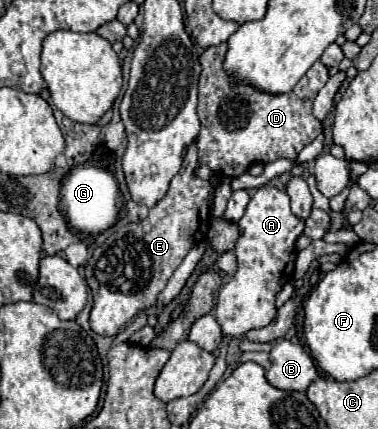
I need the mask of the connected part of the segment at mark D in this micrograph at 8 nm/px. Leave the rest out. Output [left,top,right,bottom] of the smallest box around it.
[195,44,329,178]

